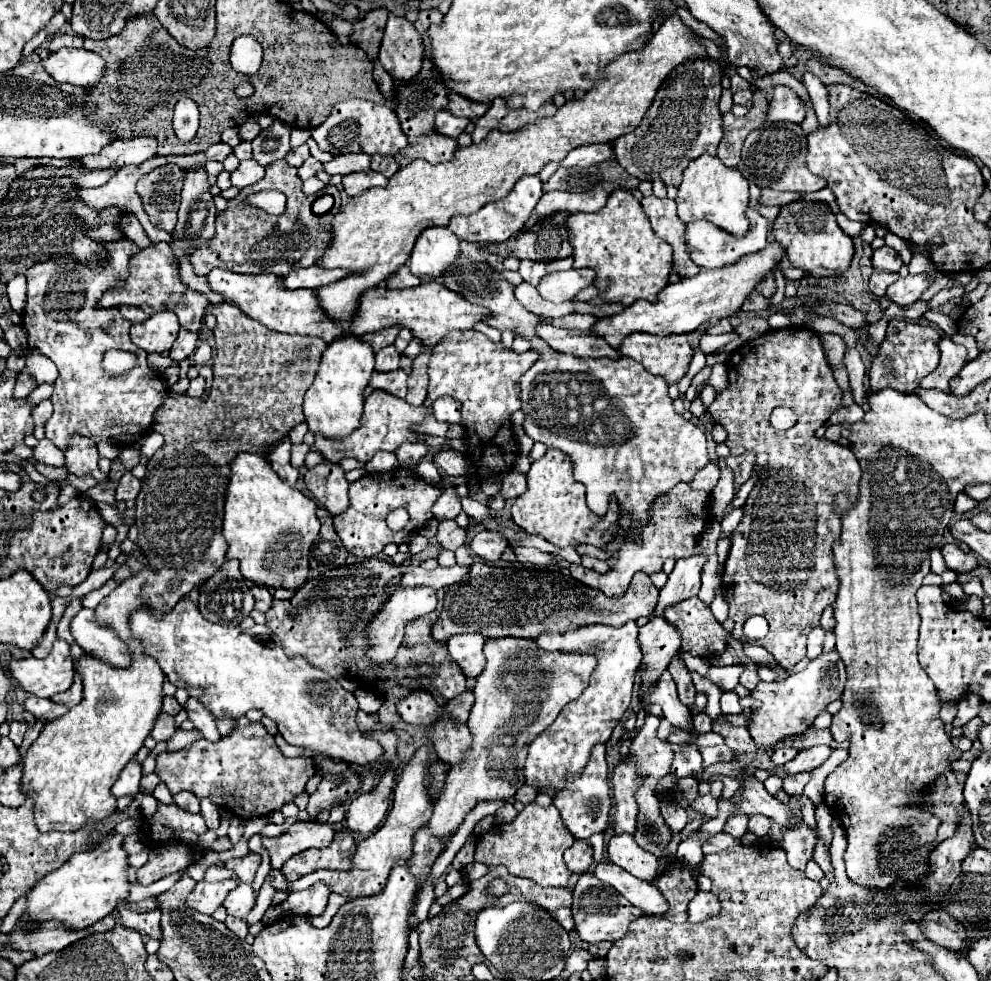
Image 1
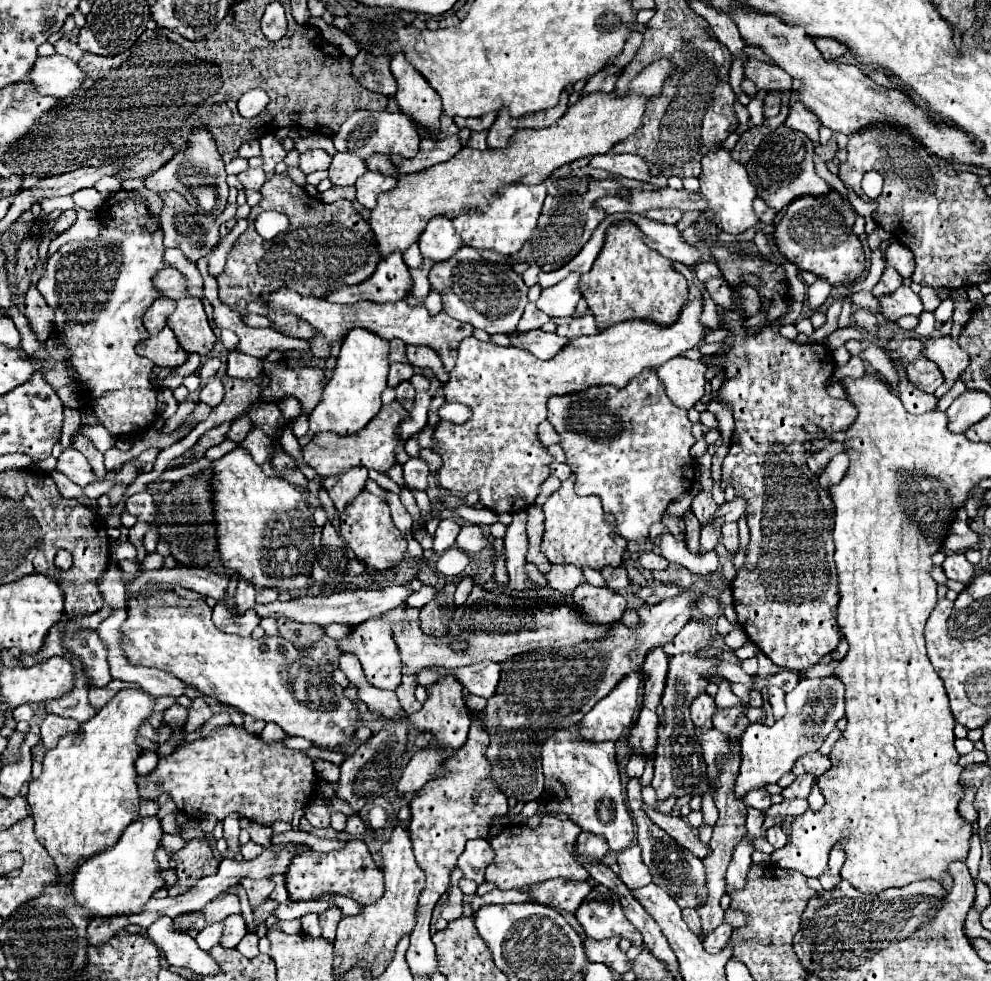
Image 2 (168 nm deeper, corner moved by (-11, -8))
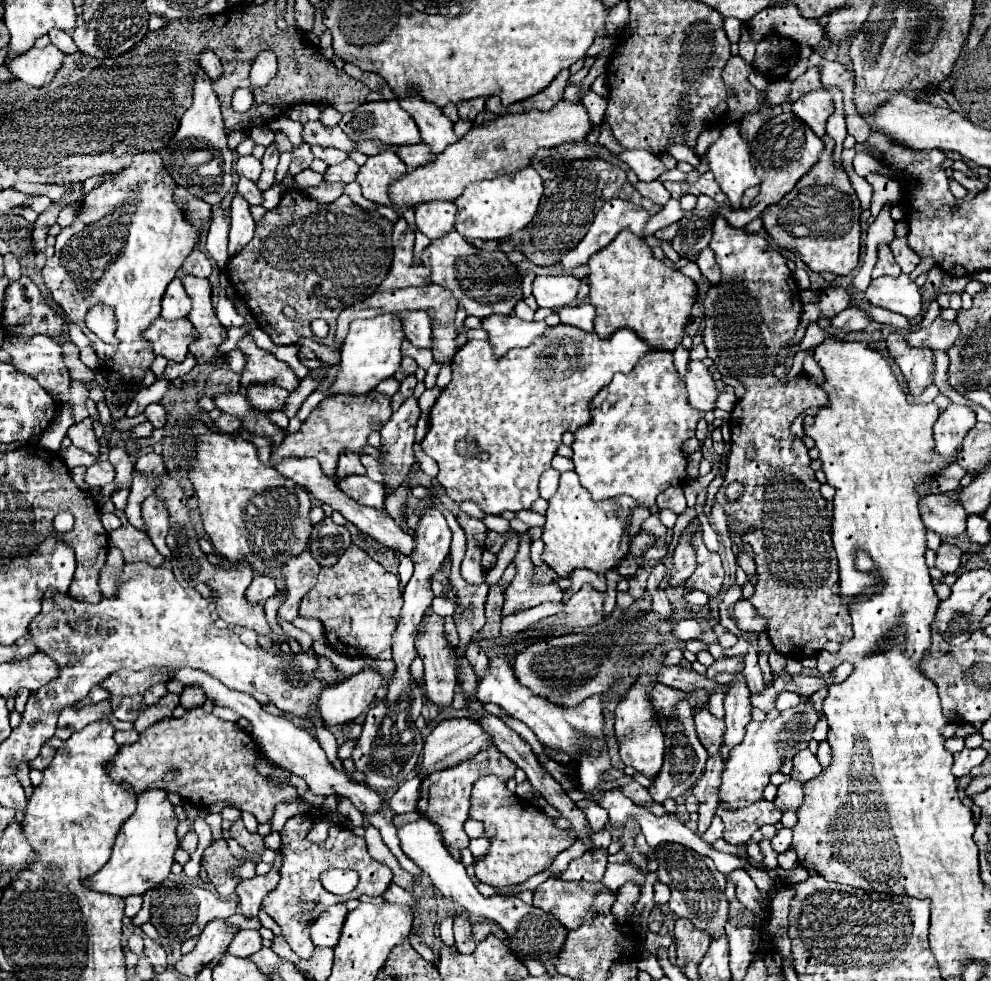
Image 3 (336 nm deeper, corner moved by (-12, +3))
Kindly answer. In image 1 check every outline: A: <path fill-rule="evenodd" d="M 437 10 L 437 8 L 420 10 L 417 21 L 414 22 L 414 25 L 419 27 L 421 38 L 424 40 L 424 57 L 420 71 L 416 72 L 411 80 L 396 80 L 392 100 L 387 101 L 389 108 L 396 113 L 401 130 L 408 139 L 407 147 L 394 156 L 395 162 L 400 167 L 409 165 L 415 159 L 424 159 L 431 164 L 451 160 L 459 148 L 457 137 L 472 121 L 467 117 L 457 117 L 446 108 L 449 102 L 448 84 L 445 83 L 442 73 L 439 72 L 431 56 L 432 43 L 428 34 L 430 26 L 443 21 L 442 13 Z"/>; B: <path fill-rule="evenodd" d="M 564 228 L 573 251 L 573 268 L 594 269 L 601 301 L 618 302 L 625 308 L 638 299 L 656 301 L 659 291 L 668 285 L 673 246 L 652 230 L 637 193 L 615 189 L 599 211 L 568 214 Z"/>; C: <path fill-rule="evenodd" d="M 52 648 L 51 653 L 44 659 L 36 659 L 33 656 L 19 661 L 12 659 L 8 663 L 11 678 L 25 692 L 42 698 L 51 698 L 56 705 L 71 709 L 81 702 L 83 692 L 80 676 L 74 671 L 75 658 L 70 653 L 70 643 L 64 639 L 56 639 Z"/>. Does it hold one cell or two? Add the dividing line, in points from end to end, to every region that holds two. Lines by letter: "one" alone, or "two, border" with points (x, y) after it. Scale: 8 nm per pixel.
A: two, border (446, 108), (443, 108), (434, 117), (434, 127), (439, 132), (456, 138)
B: one
C: two, border (76, 674), (65, 690), (61, 693), (52, 694), (49, 697)

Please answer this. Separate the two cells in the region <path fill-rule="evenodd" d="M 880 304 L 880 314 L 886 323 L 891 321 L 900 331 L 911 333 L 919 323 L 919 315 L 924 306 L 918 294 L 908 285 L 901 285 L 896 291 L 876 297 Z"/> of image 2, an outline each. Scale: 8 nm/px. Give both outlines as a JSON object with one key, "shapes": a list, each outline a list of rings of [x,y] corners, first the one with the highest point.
{"shapes":[[[[901,285],[896,291],[876,297],[880,304],[880,314],[883,315],[886,323],[891,321],[895,326],[900,317],[919,317],[924,310],[921,298],[908,285]]],[[[908,316],[900,317],[900,319],[896,322],[896,327],[903,332],[911,333],[919,323],[919,317]]]]}

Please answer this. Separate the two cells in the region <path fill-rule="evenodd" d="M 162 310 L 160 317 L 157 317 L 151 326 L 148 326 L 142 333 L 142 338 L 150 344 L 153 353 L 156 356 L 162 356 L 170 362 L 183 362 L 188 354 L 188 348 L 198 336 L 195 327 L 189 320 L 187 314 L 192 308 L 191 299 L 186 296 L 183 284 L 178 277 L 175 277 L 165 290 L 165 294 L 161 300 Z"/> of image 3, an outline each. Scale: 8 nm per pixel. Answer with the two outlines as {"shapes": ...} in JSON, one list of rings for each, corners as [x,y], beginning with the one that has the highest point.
{"shapes":[[[[175,277],[165,290],[161,300],[162,310],[160,318],[167,321],[178,320],[187,317],[192,308],[191,299],[186,296],[183,284],[178,277]]],[[[157,317],[142,333],[142,338],[150,344],[156,356],[177,363],[185,360],[188,348],[197,336],[187,317],[173,321]]]]}

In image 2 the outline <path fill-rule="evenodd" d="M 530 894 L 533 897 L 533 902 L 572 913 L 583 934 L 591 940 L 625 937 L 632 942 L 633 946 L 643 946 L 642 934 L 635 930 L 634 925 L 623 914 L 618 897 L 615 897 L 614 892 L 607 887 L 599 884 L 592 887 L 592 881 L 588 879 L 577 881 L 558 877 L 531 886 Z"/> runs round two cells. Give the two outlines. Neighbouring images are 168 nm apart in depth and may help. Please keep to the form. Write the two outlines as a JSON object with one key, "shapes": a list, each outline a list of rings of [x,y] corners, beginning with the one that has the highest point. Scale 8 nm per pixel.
{"shapes":[[[[558,877],[531,886],[530,894],[533,902],[573,914],[592,888],[592,881],[588,879],[577,881]]],[[[596,885],[573,913],[583,934],[591,940],[625,937],[633,946],[643,946],[642,934],[635,930],[614,892]]]]}

